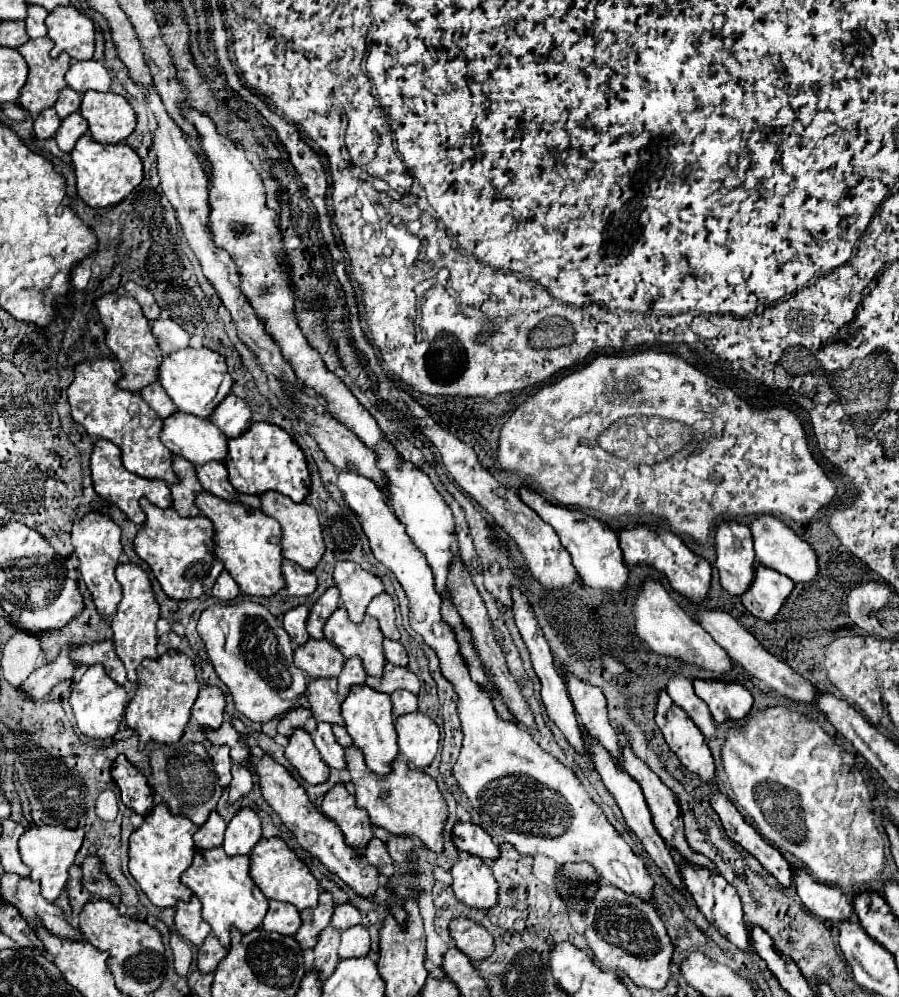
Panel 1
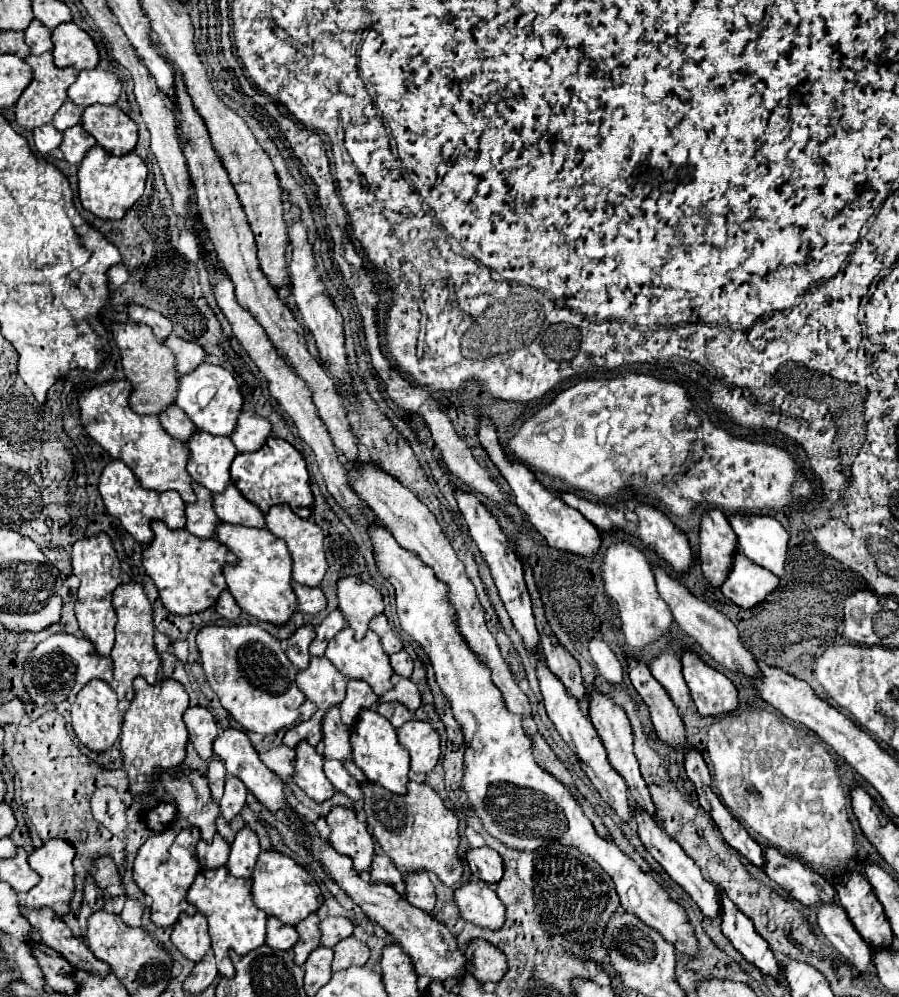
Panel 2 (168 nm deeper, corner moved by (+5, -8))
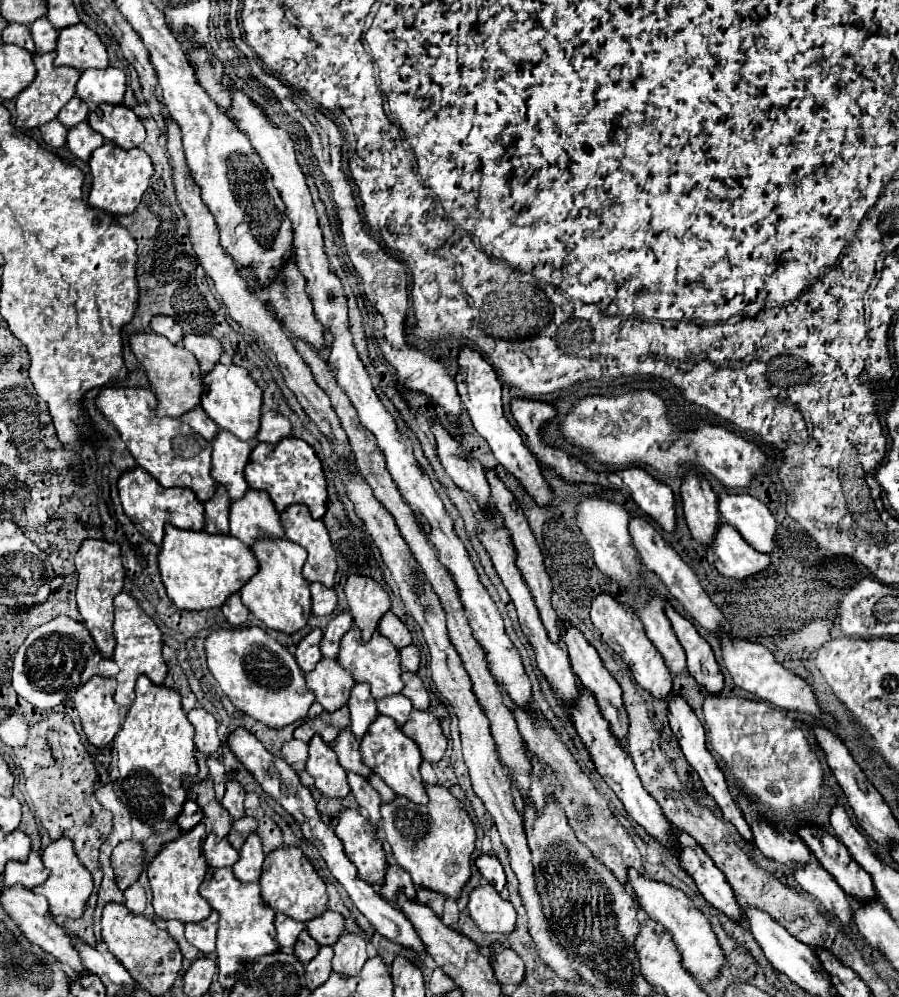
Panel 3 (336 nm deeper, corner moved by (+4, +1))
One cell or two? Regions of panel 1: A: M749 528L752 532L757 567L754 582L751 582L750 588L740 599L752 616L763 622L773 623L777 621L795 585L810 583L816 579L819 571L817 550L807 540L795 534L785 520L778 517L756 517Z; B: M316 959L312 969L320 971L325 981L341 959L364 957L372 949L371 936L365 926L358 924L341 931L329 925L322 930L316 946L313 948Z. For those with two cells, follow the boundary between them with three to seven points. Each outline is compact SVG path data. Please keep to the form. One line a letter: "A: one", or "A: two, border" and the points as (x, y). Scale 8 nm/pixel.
A: two, border (757, 565), (761, 564), (770, 567), (788, 577), (795, 584)
B: two, border (341, 931), (340, 943), (337, 947), (337, 953), (341, 958)

